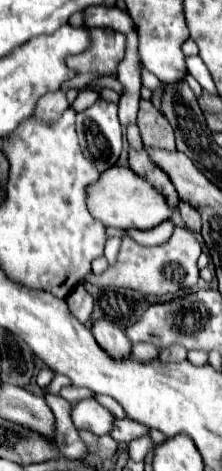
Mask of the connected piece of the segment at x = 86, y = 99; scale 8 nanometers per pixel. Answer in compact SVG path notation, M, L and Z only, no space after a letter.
M80 90L78 96L76 96L76 100L74 100L74 104L72 104L72 108L74 108L76 112L86 110L86 108L92 106L98 98L100 98L100 96L98 96L96 90Z

